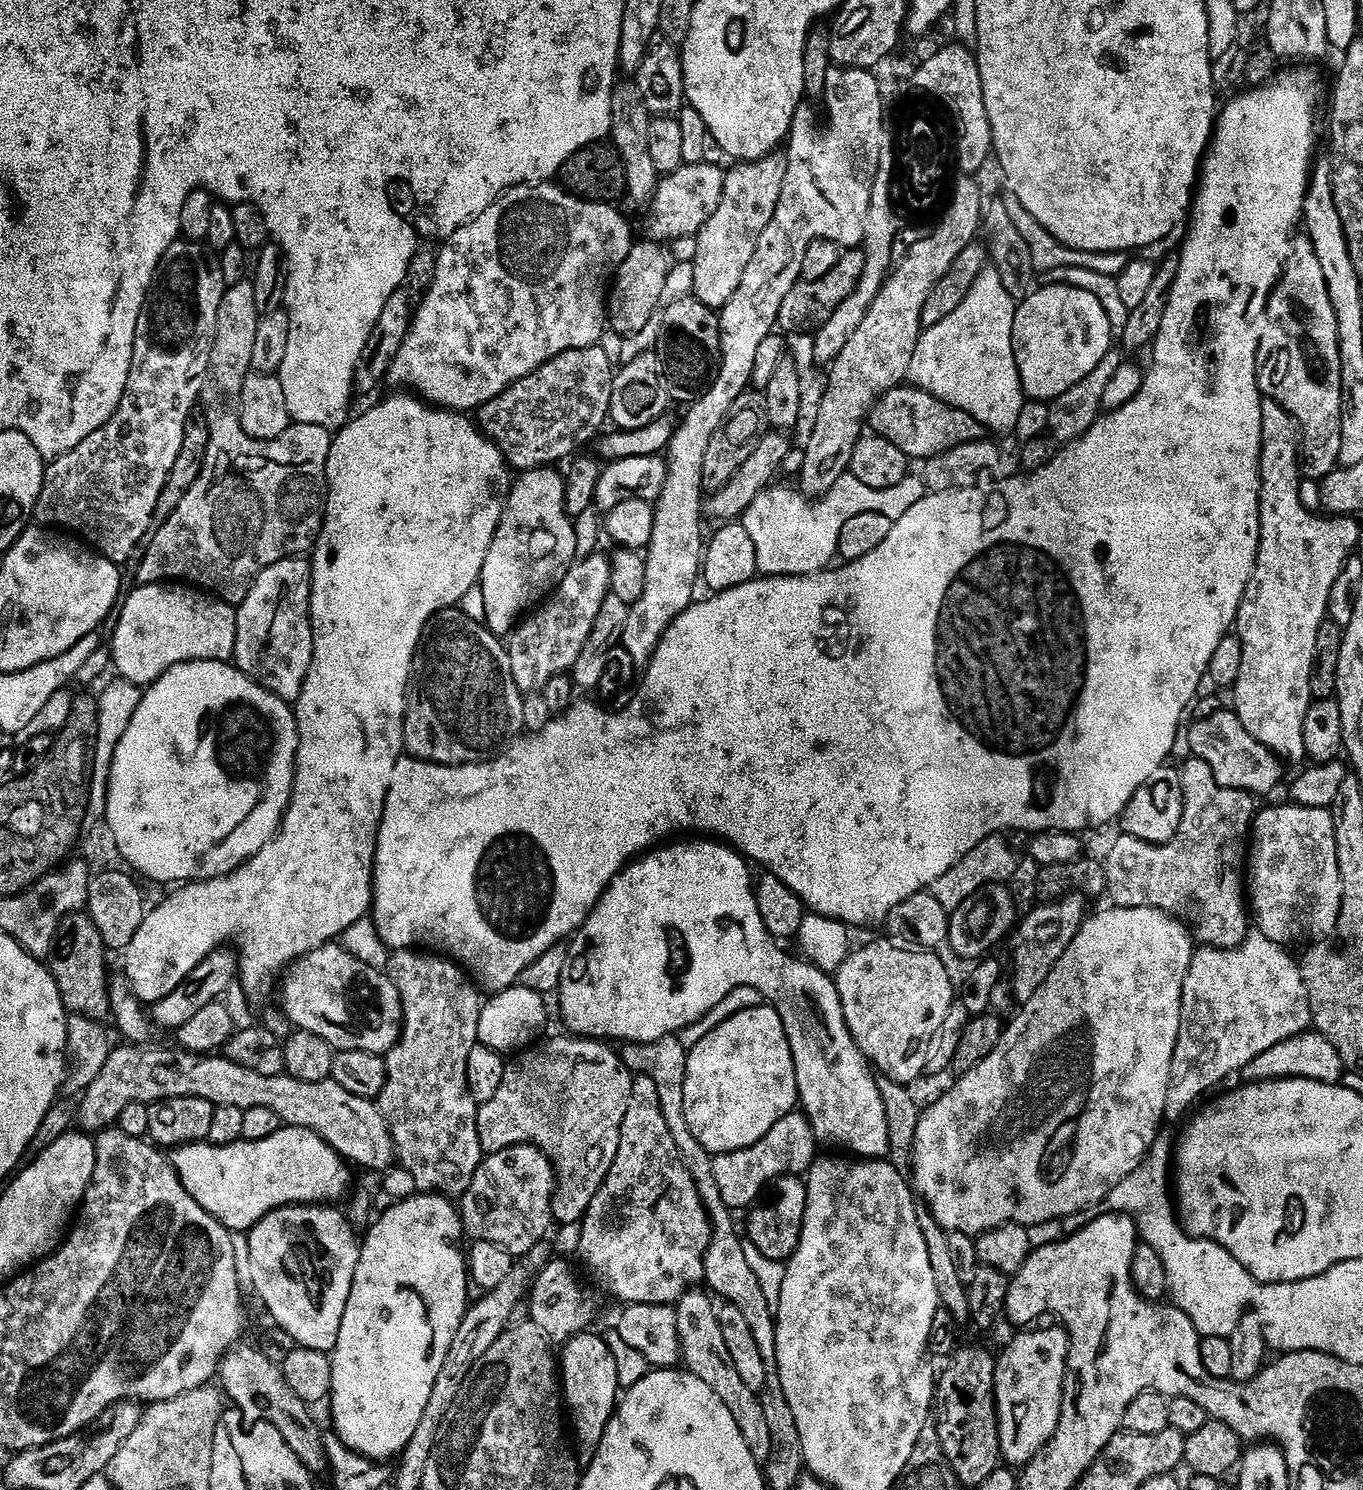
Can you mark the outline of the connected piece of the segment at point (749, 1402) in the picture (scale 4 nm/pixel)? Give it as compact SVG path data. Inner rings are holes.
M704 1290L685 1292L684 1297L675 1305L683 1367L692 1375L702 1378L702 1382L706 1382L706 1386L710 1386L710 1390L722 1398L724 1405L734 1414L734 1422L738 1422L738 1430L742 1430L742 1438L746 1438L750 1454L754 1454L756 1460L766 1462L770 1458L772 1438L766 1413L762 1411L762 1402L757 1392L742 1382L738 1369L734 1367L734 1358L730 1358L730 1349L722 1334L720 1313L717 1305L712 1305L713 1297L707 1291L700 1291Z

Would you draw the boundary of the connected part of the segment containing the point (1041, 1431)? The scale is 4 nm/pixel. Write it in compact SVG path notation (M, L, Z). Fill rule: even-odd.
M1055 1327L1021 1331L996 1361L996 1413L1005 1465L1029 1464L1048 1445L1060 1421L1068 1370L1068 1334L1063 1327Z

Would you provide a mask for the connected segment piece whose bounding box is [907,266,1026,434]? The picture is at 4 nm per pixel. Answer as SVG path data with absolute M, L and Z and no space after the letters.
M989 266L978 274L978 282L970 286L970 294L962 298L962 306L954 310L938 326L924 328L920 341L914 350L914 358L910 362L907 383L913 388L921 388L937 396L942 402L954 406L958 410L966 410L978 423L983 424L989 433L1015 433L1019 415L1022 414L1026 401L1024 387L1020 381L1020 371L1016 365L1016 330L1017 301L1002 286L1002 278L994 266Z

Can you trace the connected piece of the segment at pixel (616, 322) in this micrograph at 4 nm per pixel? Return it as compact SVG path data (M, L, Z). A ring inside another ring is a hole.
M644 238L644 241L633 243L630 254L626 254L626 262L616 271L616 279L610 288L610 299L608 301L608 323L611 331L616 331L620 338L631 338L640 333L647 323L657 319L662 308L662 290L666 290L666 278L670 267L670 256L664 252L659 243Z

